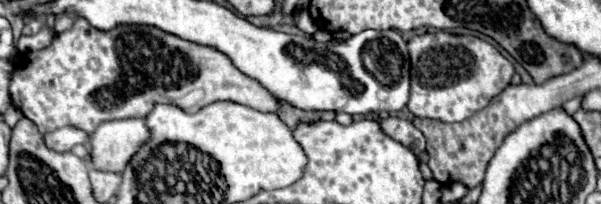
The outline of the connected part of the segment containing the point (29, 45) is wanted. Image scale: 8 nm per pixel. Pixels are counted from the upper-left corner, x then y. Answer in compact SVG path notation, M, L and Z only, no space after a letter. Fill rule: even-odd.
M46 25L35 35L22 35L16 42L20 53L41 50L48 47L53 40L53 31Z

